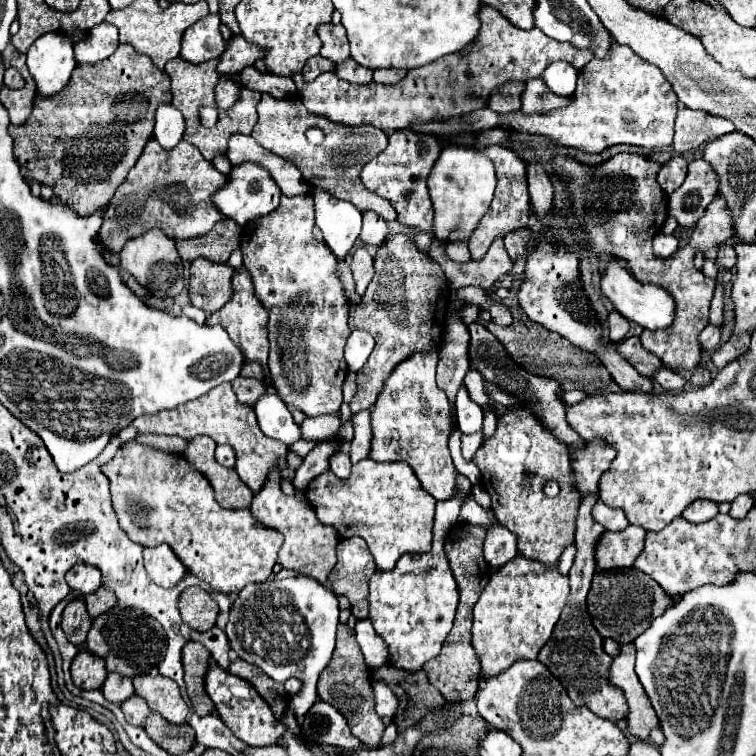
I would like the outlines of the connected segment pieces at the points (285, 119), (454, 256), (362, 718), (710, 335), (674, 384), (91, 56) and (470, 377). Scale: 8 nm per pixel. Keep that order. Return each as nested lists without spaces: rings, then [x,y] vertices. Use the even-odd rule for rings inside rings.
[[[262,94],[262,100],[258,104],[258,124],[252,130],[252,138],[262,148],[292,162],[310,186],[322,188],[338,200],[348,200],[358,210],[374,210],[384,220],[398,218],[394,206],[386,198],[380,198],[376,192],[364,188],[360,180],[360,172],[366,166],[366,162],[370,162],[388,146],[386,132],[378,130],[376,126],[334,126],[334,122],[326,122],[326,118],[310,114],[298,96],[278,100],[270,94]],[[310,126],[322,128],[326,134],[326,142],[322,142],[320,146],[308,144],[304,132]]]
[[[446,244],[446,254],[450,256],[450,260],[458,262],[458,264],[464,264],[470,260],[470,252],[468,252],[468,246],[466,244]]]
[[[346,624],[338,626],[338,638],[336,638],[336,650],[332,654],[330,664],[320,674],[318,680],[318,696],[320,700],[332,704],[342,716],[348,720],[348,726],[352,734],[368,748],[380,748],[380,740],[384,734],[384,722],[374,710],[374,694],[370,688],[370,670],[364,664],[362,652],[358,650],[358,644],[354,640],[352,630]]]
[[[706,326],[706,328],[700,332],[698,342],[700,342],[702,350],[712,350],[712,348],[716,348],[716,344],[720,342],[720,328],[716,328],[716,326]]]
[[[658,368],[658,370],[652,374],[652,380],[658,382],[658,384],[660,384],[662,388],[666,388],[666,390],[682,390],[684,384],[686,384],[686,380],[684,380],[680,374],[670,372],[670,370],[666,370],[666,368]]]
[[[102,22],[102,24],[94,26],[88,34],[90,36],[86,40],[74,44],[78,64],[102,62],[102,60],[110,58],[120,44],[118,42],[118,30],[108,22]]]
[[[469,368],[464,378],[464,384],[467,388],[470,398],[482,406],[488,402],[488,394],[486,394],[486,388],[484,388],[484,380],[480,378],[480,374],[477,370]]]

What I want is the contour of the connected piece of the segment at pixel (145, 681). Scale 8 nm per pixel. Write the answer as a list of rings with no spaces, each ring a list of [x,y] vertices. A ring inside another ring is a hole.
[[[144,674],[134,678],[134,688],[136,688],[136,694],[148,702],[150,710],[160,712],[168,722],[172,724],[186,722],[186,716],[190,710],[182,700],[180,688],[174,680],[160,674],[158,676]]]

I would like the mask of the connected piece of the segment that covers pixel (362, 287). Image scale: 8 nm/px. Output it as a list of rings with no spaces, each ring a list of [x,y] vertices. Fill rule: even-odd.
[[[356,248],[356,252],[350,256],[350,268],[352,268],[354,280],[356,280],[356,292],[360,296],[366,292],[366,286],[374,274],[372,256],[366,252],[366,248]]]

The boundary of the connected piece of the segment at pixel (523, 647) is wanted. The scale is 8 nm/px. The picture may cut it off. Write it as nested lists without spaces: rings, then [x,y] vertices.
[[[522,556],[510,560],[492,574],[474,606],[472,646],[480,660],[478,682],[500,674],[518,660],[534,660],[548,642],[568,592],[568,578],[562,576],[558,568],[546,568],[540,562]]]

